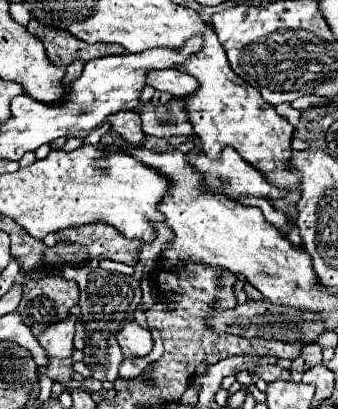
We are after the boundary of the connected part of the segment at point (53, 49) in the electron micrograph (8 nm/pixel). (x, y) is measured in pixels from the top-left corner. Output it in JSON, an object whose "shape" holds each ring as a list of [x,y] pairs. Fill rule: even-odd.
{"shape":[[[46,26],[46,32],[42,34],[42,42],[46,48],[46,56],[54,66],[68,66],[72,60],[82,58],[82,60],[92,60],[92,58],[102,58],[108,54],[124,54],[126,50],[120,44],[88,44],[66,30],[50,28]]]}

